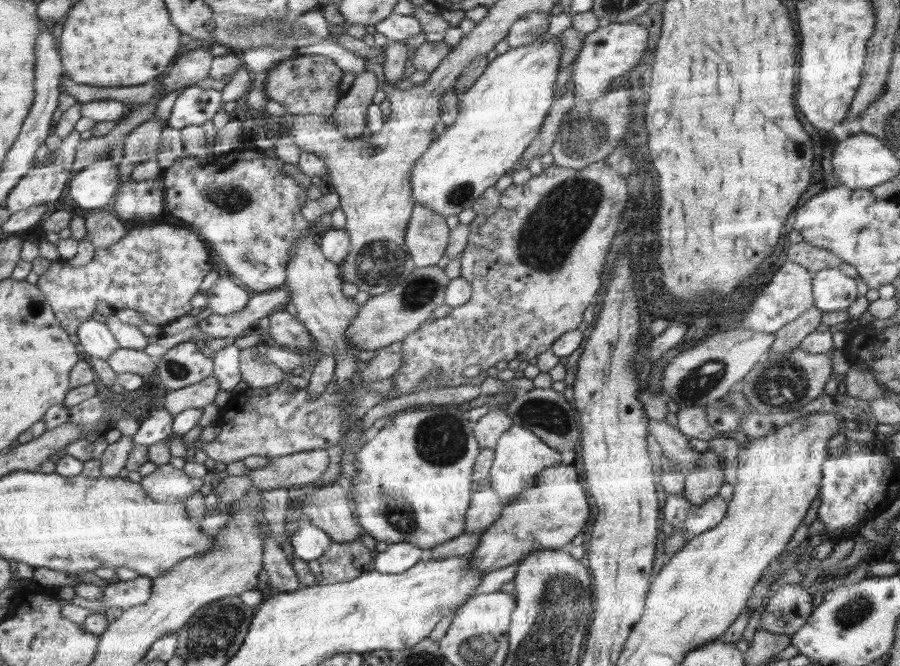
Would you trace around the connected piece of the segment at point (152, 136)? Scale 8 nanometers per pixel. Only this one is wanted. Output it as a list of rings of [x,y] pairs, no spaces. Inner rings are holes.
[[[153,116],[146,122],[139,124],[130,134],[125,136],[125,153],[118,165],[121,186],[128,182],[129,174],[133,172],[136,164],[140,164],[157,155],[161,132],[166,126],[168,126],[167,120],[161,121]]]

